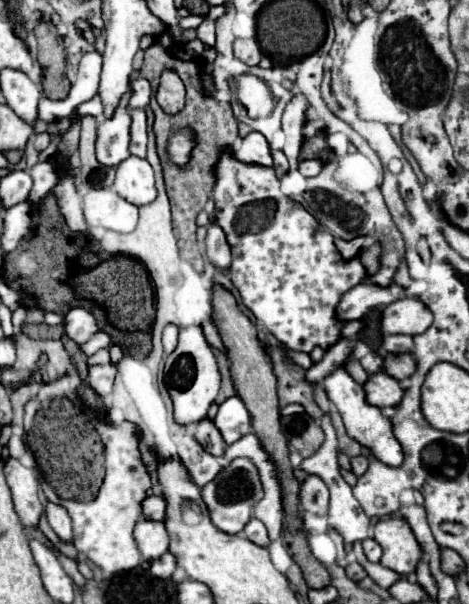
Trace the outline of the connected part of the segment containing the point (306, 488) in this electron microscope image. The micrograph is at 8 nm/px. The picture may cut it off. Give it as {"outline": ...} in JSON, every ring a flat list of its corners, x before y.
{"outline":[[308,476,300,488,300,506,306,512,326,516,328,514,328,488,318,476]]}

